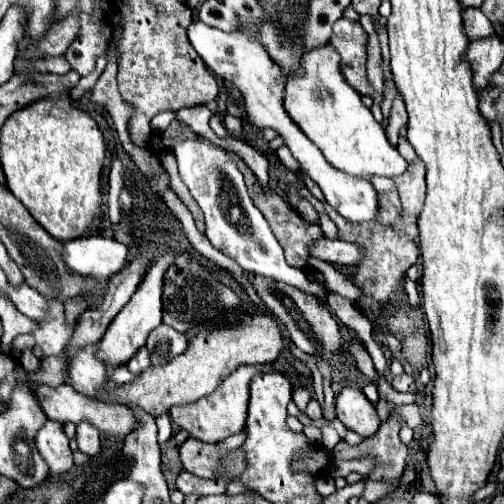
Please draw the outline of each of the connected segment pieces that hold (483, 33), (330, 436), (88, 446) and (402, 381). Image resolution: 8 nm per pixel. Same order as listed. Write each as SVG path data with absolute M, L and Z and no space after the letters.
M467 7L463 11L463 25L465 25L465 33L469 39L481 39L481 37L487 37L491 35L493 27L491 27L491 21L483 15L481 9L477 7Z
M326 426L322 428L322 433L323 433L323 447L328 448L332 450L340 441L341 438L330 426Z
M81 421L77 425L77 443L79 449L87 455L97 455L99 453L99 445L101 445L101 435L97 431L97 427L93 427L93 423L89 421Z
M403 373L399 377L393 377L391 379L391 385L397 391L414 391L417 388L415 377L413 375L407 375L407 373Z

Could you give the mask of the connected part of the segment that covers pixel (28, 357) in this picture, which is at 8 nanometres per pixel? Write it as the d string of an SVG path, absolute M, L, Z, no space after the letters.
M25 349L23 355L21 355L21 359L19 359L19 363L23 365L23 369L25 369L27 373L35 375L35 373L39 371L39 363L41 363L41 361L31 353L31 349Z

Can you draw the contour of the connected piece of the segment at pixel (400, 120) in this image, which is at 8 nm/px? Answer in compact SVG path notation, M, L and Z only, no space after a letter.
M397 93L397 97L393 99L389 123L387 123L387 139L391 141L391 145L397 145L399 137L401 137L401 129L405 129L405 127L407 127L407 111L405 111L401 95Z

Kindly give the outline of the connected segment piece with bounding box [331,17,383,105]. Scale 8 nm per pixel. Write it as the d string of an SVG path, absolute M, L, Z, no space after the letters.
M341 17L335 27L333 27L333 37L331 37L331 45L337 49L339 57L341 57L341 71L345 81L359 91L359 95L369 95L377 105L383 103L383 95L379 95L369 79L367 79L367 71L365 71L365 63L367 63L367 31L359 25L359 21Z

